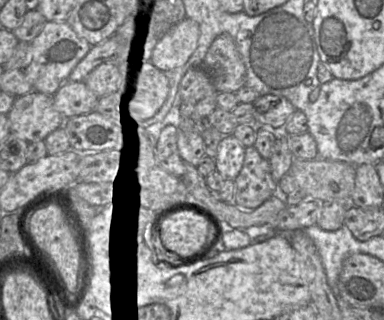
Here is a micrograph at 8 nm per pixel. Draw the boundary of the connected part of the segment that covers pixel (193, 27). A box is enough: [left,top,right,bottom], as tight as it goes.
[153,17,199,72]

